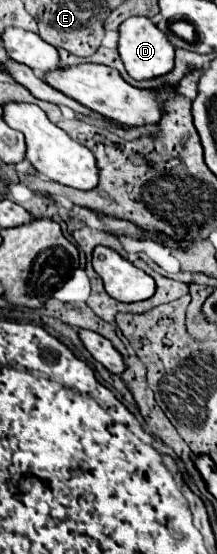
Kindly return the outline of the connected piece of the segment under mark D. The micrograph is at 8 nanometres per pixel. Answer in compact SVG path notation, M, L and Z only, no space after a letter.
M134 16L134 18L128 18L120 24L118 52L120 52L120 58L126 66L126 72L138 82L152 80L152 78L164 76L174 70L174 46L170 44L166 34L162 34L162 30L158 30L158 26L150 18Z

